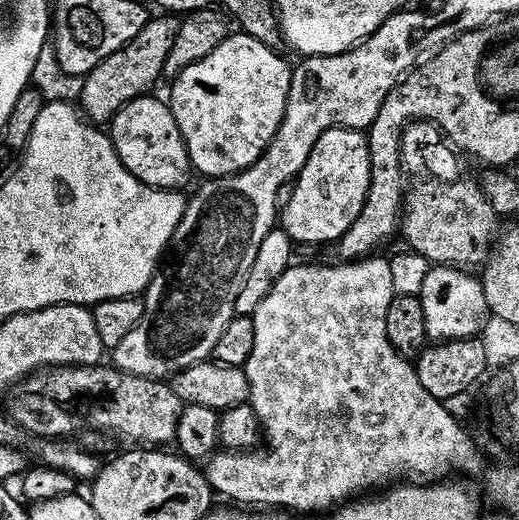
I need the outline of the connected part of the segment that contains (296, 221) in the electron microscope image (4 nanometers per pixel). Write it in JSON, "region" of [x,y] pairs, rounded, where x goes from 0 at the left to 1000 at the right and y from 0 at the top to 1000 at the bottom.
{"region":[[[632,248],[622,252],[615,260],[615,267],[607,267],[607,283],[599,283],[599,298],[592,298],[592,313],[584,313],[584,321],[576,331],[572,331],[568,342],[568,367],[563,369],[559,387],[553,398],[539,404],[538,410],[538,433],[539,438],[553,444],[553,452],[568,467],[578,467],[580,463],[588,471],[618,471],[624,463],[634,463],[634,467],[645,467],[655,456],[661,454],[676,437],[676,429],[684,429],[684,421],[692,413],[692,406],[699,398],[699,390],[707,383],[711,373],[711,338],[715,337],[715,306],[711,304],[711,265],[694,248]]]}

